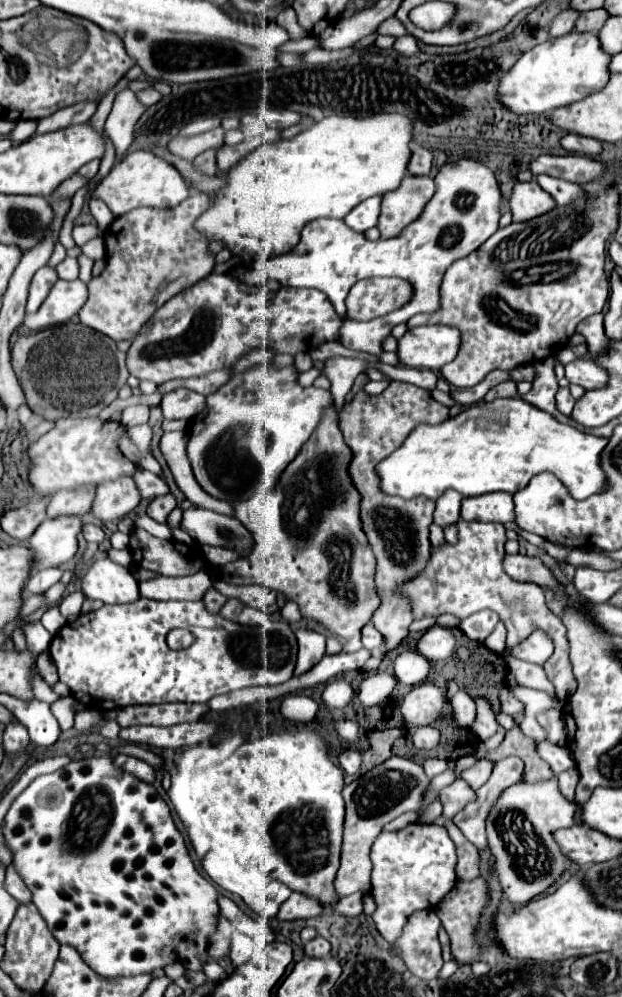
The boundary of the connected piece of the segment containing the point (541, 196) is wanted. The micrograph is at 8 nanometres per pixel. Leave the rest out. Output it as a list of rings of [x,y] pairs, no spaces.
[[[537,181],[529,183],[517,183],[511,193],[511,213],[513,221],[529,221],[533,217],[539,217],[541,213],[549,213],[549,209],[555,209],[557,203],[549,193],[545,193]]]

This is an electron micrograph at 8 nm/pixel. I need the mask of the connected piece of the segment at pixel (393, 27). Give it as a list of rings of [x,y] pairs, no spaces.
[[[389,17],[389,19],[385,19],[385,21],[379,25],[377,33],[381,33],[381,35],[393,35],[393,37],[399,37],[399,35],[405,35],[407,31],[405,31],[405,27],[403,27],[403,25],[401,25],[395,17]]]

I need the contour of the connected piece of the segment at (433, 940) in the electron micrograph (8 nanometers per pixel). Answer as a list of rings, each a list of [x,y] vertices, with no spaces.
[[[419,911],[409,917],[403,935],[397,939],[395,947],[403,951],[403,961],[407,969],[423,981],[437,979],[443,957],[437,931],[441,927],[435,911]]]

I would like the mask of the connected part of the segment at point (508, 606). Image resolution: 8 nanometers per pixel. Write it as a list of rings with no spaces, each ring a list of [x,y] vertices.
[[[459,521],[459,543],[445,543],[441,549],[431,553],[431,561],[425,571],[409,581],[403,589],[405,597],[413,603],[415,619],[421,617],[437,617],[443,613],[451,613],[455,617],[469,617],[481,609],[493,609],[499,613],[507,627],[507,641],[511,647],[517,647],[535,627],[541,627],[549,633],[555,643],[555,653],[545,663],[545,673],[549,681],[555,685],[557,697],[567,699],[577,689],[577,681],[573,677],[573,665],[569,665],[569,641],[567,629],[561,619],[549,611],[545,605],[543,589],[535,583],[519,583],[513,581],[503,569],[505,557],[505,525],[501,523],[479,523],[479,521]]]

